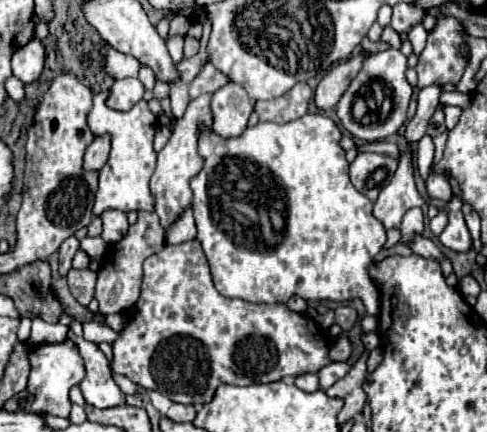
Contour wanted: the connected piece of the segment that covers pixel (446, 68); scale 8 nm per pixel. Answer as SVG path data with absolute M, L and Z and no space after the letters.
M438 16L436 26L428 32L426 48L422 50L416 72L418 72L418 88L432 84L456 84L466 66L468 54L462 56L458 52L460 46L466 46L462 38L462 24L452 20L452 16Z

